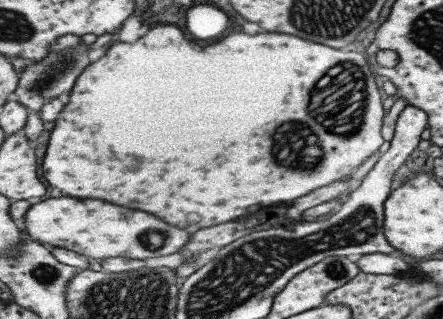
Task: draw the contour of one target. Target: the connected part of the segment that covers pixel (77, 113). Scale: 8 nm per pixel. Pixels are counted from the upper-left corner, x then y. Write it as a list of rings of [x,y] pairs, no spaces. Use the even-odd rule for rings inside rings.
[[[155,27],[135,43],[114,44],[105,57],[101,57],[91,67],[87,67],[87,71],[83,71],[79,83],[72,90],[69,105],[56,119],[55,131],[51,133],[51,139],[48,139],[49,151],[43,160],[43,177],[65,195],[81,199],[107,199],[109,203],[119,203],[123,207],[139,205],[145,207],[143,211],[151,211],[153,215],[159,215],[165,223],[171,223],[175,227],[219,225],[234,220],[239,215],[257,211],[259,207],[291,203],[293,199],[309,191],[351,174],[383,143],[379,130],[384,115],[373,75],[367,61],[359,53],[323,47],[319,43],[303,41],[293,35],[233,33],[213,45],[205,45],[203,49],[199,49],[199,45],[183,39],[183,35],[177,35],[177,27]]]

